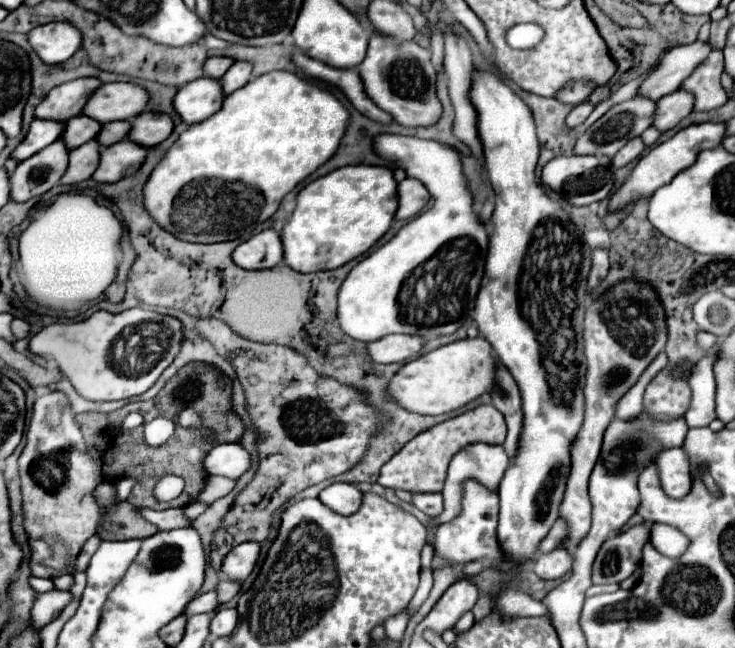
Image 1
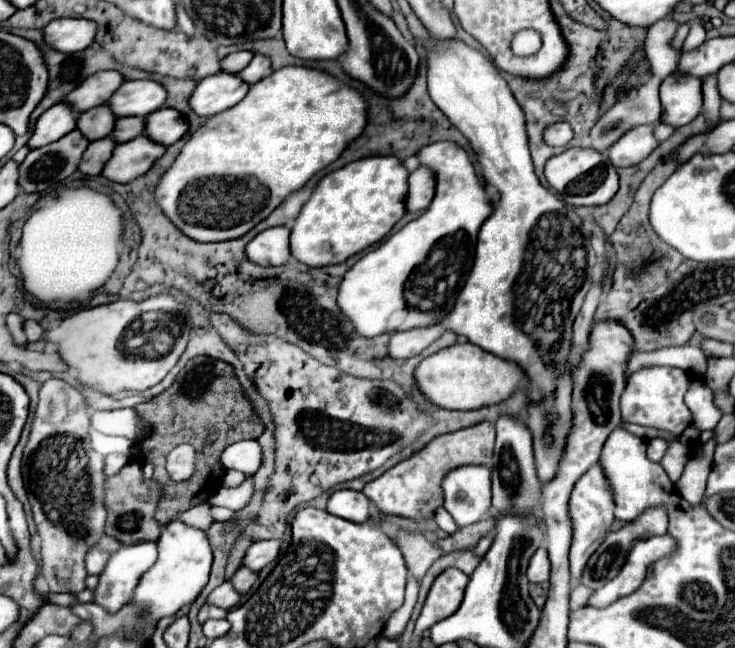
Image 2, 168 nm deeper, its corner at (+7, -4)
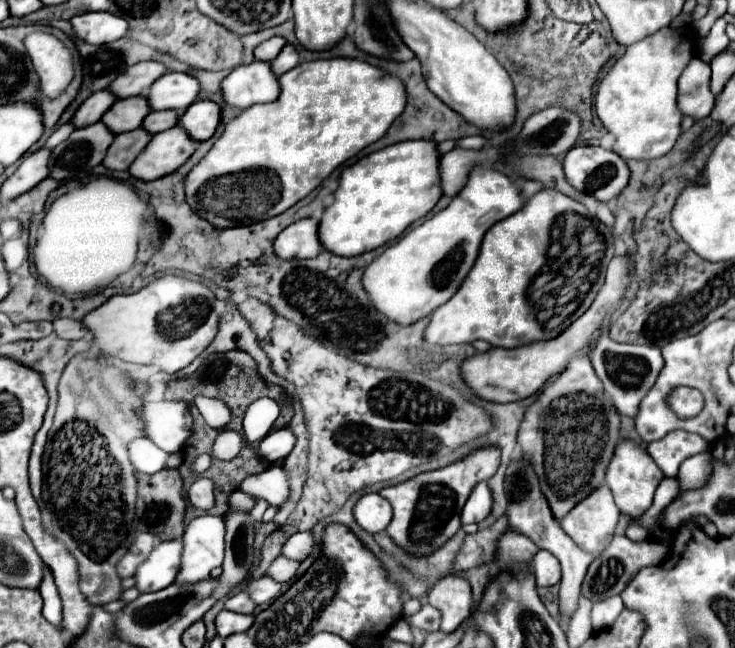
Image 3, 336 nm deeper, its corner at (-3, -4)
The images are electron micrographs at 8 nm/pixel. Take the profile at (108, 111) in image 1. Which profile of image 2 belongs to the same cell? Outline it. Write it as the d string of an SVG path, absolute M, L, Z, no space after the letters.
M151 79L125 81L119 91L109 99L109 105L117 117L147 117L149 113L165 105L165 87Z

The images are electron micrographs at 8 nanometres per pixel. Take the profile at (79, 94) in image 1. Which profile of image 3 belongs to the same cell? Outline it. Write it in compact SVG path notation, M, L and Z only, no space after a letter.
M143 61L137 63L133 67L127 67L123 73L119 73L111 83L109 83L109 91L121 99L121 97L135 97L135 95L143 95L149 85L161 77L165 73L163 65L159 65L157 61Z

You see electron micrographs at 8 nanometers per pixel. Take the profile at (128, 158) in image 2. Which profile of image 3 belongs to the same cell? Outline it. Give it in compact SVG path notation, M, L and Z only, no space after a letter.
M175 125L173 129L151 137L147 147L131 163L129 173L141 181L159 179L179 169L179 165L183 165L183 161L187 161L193 151L195 141L189 139L189 135L179 125Z

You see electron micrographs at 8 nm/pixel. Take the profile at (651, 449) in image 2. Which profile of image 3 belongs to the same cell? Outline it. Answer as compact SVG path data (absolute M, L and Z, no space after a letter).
M671 431L663 439L651 441L647 445L647 453L655 459L665 477L677 477L681 463L687 457L693 457L703 451L711 451L711 443L687 431Z

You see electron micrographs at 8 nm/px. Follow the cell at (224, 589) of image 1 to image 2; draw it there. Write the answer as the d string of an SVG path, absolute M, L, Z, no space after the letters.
M241 567L241 569L233 575L231 583L233 583L233 587L235 587L237 591L247 593L247 591L253 587L253 583L257 581L257 577L259 577L259 573L257 573L257 571L249 571L249 569Z

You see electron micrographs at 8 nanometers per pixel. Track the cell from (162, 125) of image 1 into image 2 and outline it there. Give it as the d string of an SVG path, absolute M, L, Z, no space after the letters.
M163 107L147 117L145 133L153 141L169 147L169 145L177 143L187 133L187 129L189 129L189 123L183 119L183 115L179 111Z

